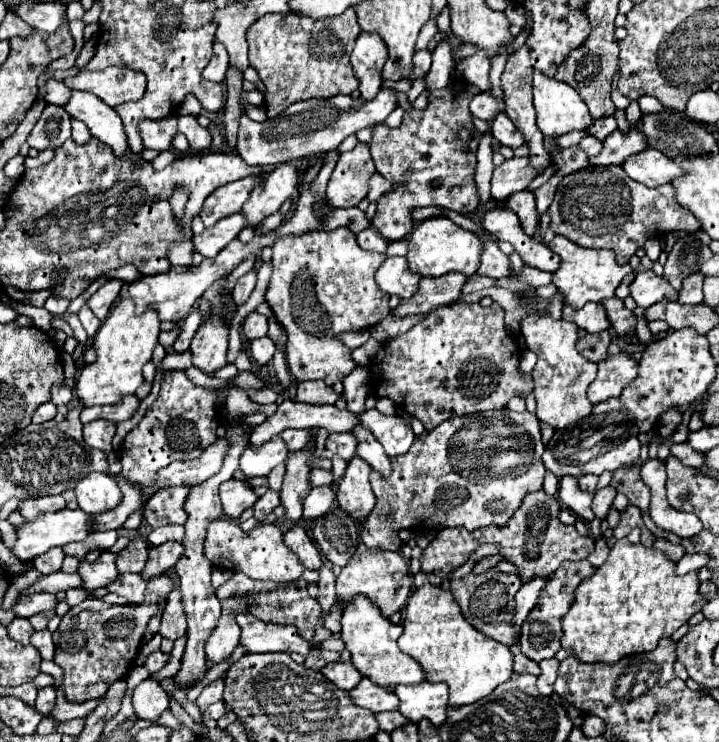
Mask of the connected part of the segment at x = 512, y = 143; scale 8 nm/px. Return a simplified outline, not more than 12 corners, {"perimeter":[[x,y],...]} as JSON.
{"perimeter":[[502,112],[492,122],[492,134],[502,146],[518,148],[522,134]]}

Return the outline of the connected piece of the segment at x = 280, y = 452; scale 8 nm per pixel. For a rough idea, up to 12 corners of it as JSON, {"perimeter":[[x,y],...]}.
{"perimeter":[[280,436],[260,450],[244,450],[246,476],[268,476],[288,456]]}

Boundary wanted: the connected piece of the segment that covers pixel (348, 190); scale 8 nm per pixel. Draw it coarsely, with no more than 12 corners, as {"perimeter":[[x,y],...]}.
{"perimeter":[[368,146],[342,152],[326,202],[352,208],[376,172]]}

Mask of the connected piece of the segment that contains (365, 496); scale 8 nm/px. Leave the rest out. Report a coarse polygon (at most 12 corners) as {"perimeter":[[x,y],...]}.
{"perimeter":[[354,456],[336,500],[354,520],[374,508],[370,466]]}

